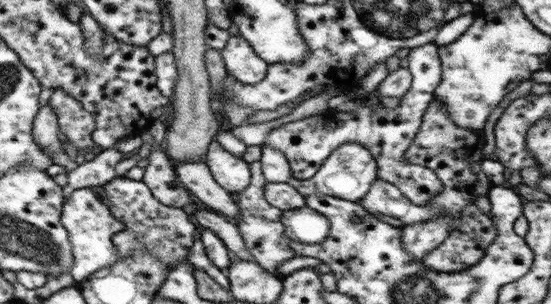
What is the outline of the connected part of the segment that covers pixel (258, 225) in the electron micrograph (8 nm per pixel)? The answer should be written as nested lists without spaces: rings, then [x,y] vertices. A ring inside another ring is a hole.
[[[261,161],[250,164],[250,183],[240,193],[235,194],[237,207],[239,207],[239,220],[234,222],[237,231],[241,233],[241,239],[245,243],[255,263],[265,271],[280,276],[277,267],[283,262],[294,258],[295,251],[291,248],[294,243],[285,235],[281,222],[282,214],[279,208],[272,206],[265,199],[265,187],[268,182],[262,171]]]

